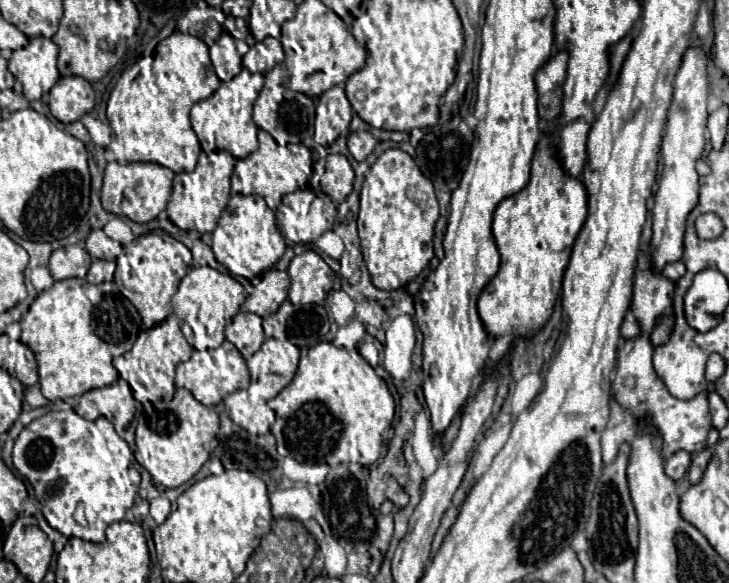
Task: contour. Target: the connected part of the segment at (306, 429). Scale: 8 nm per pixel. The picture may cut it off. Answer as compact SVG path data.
M318 343L316 347L302 348L298 371L292 383L280 391L268 405L276 413L276 421L272 425L272 435L278 441L278 453L302 463L328 463L336 467L340 461L358 461L360 465L372 465L382 451L382 433L392 425L394 419L394 397L382 377L362 359L358 351L348 351L344 347L336 347L332 343Z

